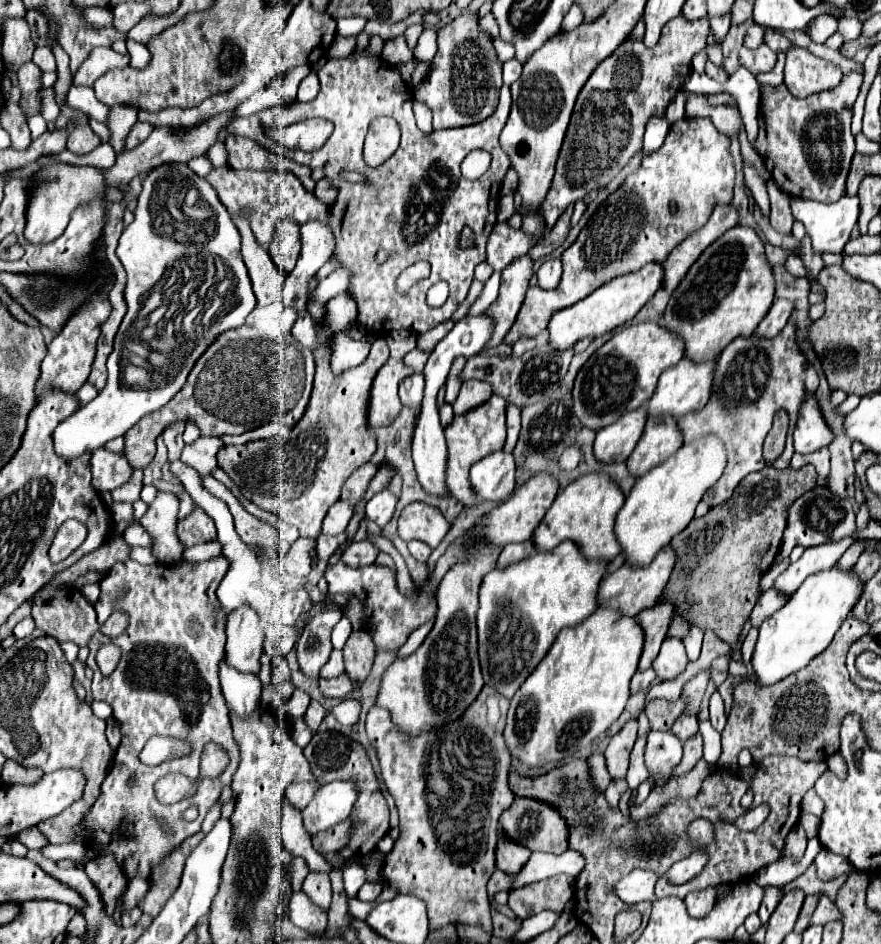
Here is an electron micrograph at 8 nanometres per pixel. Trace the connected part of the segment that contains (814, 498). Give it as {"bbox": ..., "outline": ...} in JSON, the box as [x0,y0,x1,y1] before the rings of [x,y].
{"bbox":[778,487,856,561],"outline":[[[816,487],[816,489],[808,491],[806,495],[802,495],[800,499],[794,501],[794,505],[790,507],[788,513],[790,513],[790,521],[788,521],[788,527],[784,531],[778,561],[786,559],[796,545],[814,547],[814,545],[822,545],[828,541],[840,541],[840,539],[844,539],[856,531],[854,505],[850,503],[848,497],[838,497],[830,489]]]}

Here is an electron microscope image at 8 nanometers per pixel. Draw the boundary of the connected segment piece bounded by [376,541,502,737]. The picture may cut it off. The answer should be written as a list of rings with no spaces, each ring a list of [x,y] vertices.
[[[484,541],[468,545],[466,559],[454,563],[438,587],[438,615],[424,645],[420,645],[410,657],[396,659],[386,669],[376,705],[386,707],[392,713],[392,721],[400,731],[416,737],[426,727],[440,727],[458,719],[482,691],[484,679],[476,645],[478,589],[482,577],[496,567],[500,553],[502,547],[490,547]]]

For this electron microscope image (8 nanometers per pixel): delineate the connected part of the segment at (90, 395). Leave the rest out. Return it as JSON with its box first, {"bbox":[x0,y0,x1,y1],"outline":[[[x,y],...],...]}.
{"bbox":[76,383,98,405],"outline":[[[84,383],[84,385],[82,385],[82,389],[80,389],[80,391],[76,391],[76,395],[78,395],[80,403],[82,403],[82,405],[86,405],[86,403],[90,403],[90,401],[98,395],[98,389],[96,389],[92,383]]]}

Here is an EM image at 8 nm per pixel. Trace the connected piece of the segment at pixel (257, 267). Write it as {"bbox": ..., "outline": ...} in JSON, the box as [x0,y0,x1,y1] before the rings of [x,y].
{"bbox":[234,217,286,307],"outline":[[[236,217],[234,225],[238,227],[242,235],[242,259],[244,259],[244,265],[248,267],[254,295],[258,299],[256,307],[266,307],[270,303],[282,301],[282,285],[284,285],[286,275],[274,267],[266,249],[258,245],[246,219]]]}

